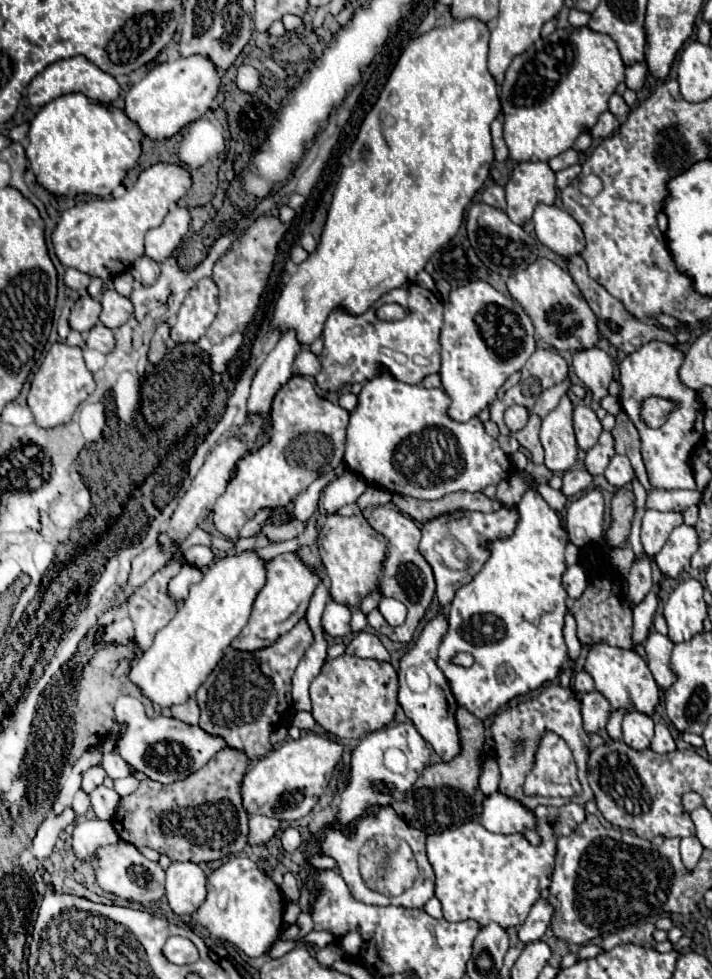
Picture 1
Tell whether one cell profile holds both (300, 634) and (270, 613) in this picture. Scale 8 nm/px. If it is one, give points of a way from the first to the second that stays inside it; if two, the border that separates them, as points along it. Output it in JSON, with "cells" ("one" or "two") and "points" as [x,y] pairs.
{"cells":"two","points":[[230,647],[235,651],[248,651],[249,653],[264,649],[271,645],[271,643],[277,642],[280,636],[287,634],[305,617]]}

